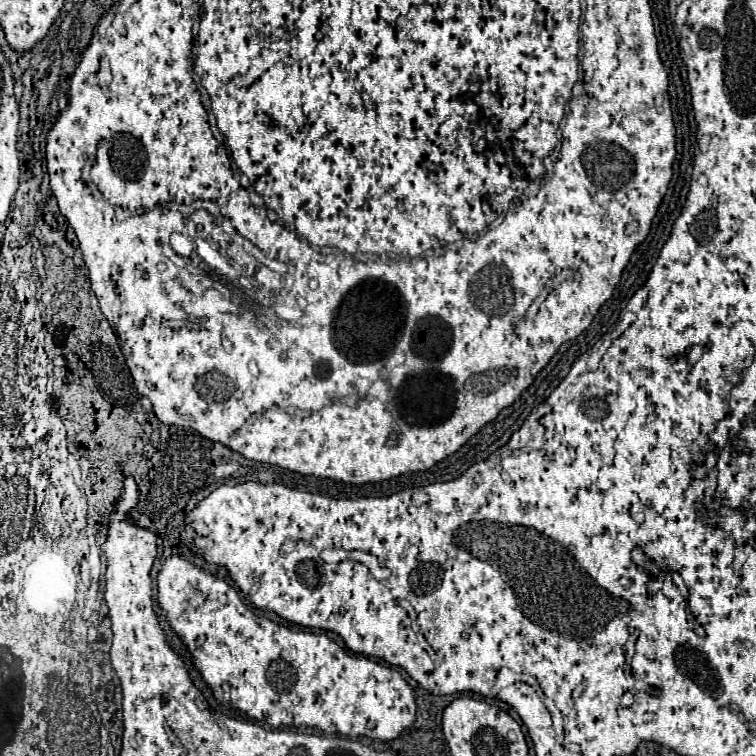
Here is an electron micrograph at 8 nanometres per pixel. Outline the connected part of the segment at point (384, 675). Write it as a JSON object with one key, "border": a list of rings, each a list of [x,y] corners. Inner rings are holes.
{"border":[[[178,552],[162,564],[158,574],[158,602],[166,612],[166,620],[172,630],[186,642],[194,666],[202,672],[202,678],[212,688],[216,700],[222,702],[222,686],[227,688],[228,685],[232,690],[232,704],[254,720],[272,728],[312,726],[328,734],[368,736],[384,742],[394,740],[414,722],[414,692],[400,670],[378,664],[366,656],[348,654],[324,632],[316,634],[310,630],[294,630],[286,624],[254,614],[254,610],[246,606],[240,594],[224,582],[224,578],[198,568]]]}

